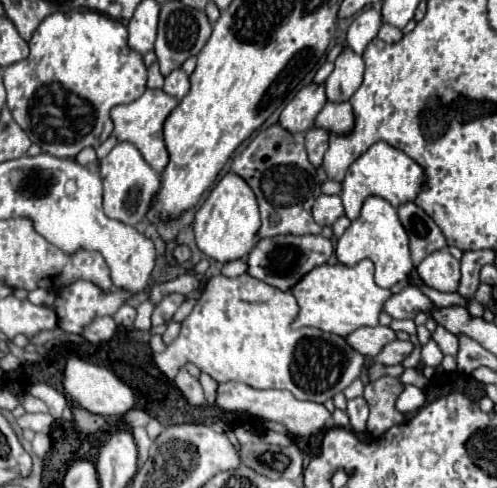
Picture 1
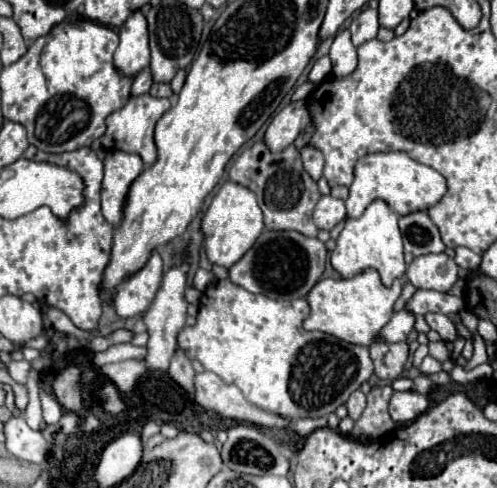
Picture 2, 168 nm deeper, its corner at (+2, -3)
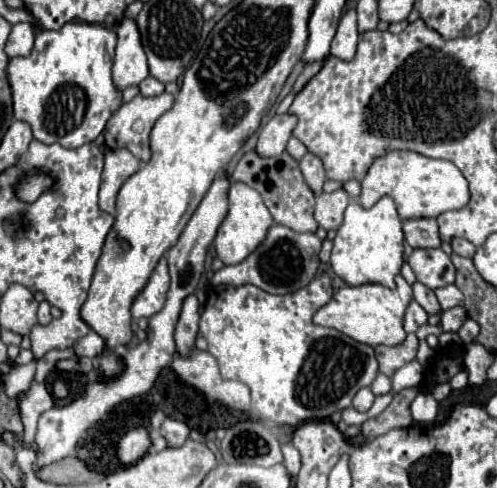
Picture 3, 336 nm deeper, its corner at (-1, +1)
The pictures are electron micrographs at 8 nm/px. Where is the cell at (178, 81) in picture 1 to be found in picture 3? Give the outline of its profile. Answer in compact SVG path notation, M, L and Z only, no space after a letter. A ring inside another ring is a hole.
M146 77L142 83L140 83L140 93L150 97L150 95L160 95L164 93L164 83L160 83L158 79L154 77Z

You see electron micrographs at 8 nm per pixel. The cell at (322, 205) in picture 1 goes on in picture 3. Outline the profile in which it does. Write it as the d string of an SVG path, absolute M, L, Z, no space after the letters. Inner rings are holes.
M338 189L334 193L320 193L316 197L314 219L326 231L338 229L342 219L344 219L344 211L346 211L348 203L350 203L350 199L348 199L348 193L344 189Z

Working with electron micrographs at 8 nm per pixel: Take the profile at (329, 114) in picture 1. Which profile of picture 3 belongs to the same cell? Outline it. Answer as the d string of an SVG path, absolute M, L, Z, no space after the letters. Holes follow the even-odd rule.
M292 137L292 139L288 141L286 151L288 151L288 153L294 157L294 159L302 159L302 157L308 153L308 149L304 147L304 143L300 143L296 137Z

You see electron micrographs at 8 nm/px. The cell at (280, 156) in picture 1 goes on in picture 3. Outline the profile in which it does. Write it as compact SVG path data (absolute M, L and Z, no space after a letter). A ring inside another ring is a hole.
M248 151L236 165L234 173L232 173L232 179L234 181L240 181L240 183L246 183L250 185L252 189L256 189L266 207L270 209L272 217L274 217L274 223L280 223L280 225L286 225L294 231L316 231L318 229L318 223L314 219L314 191L306 185L304 181L304 175L298 167L298 161L290 155L290 153L282 153L282 155L276 155L276 157L260 157L256 151Z

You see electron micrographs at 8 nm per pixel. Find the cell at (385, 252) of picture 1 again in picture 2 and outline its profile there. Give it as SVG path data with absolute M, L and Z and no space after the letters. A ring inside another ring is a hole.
M379 199L373 201L359 219L347 219L341 235L337 237L337 247L331 251L333 269L341 277L349 279L371 267L381 275L385 287L389 287L397 277L403 277L407 265L403 261L403 241L397 219L397 213L393 213L389 205Z

